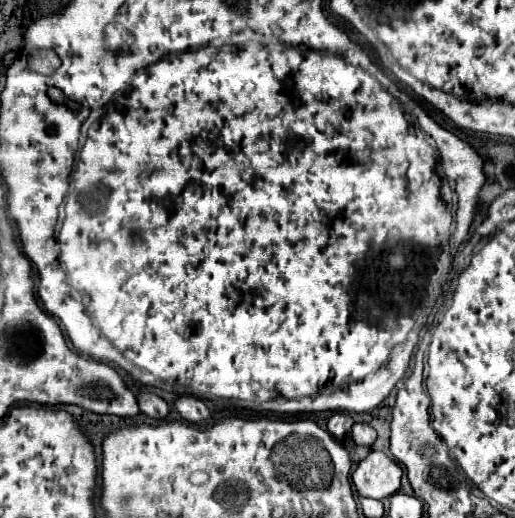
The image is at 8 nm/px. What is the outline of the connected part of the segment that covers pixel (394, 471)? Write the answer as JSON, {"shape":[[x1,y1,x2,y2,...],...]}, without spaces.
{"shape":[[371,452,365,460,359,462,351,478,359,496,383,500,399,490,401,474,403,470,399,464,393,462,387,454]]}

